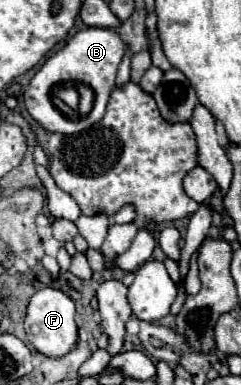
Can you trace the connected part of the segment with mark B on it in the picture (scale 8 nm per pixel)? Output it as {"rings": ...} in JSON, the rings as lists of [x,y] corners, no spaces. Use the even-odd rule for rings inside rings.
{"rings":[[[85,27],[85,29],[77,31],[71,39],[67,39],[67,43],[61,49],[57,49],[43,63],[43,67],[31,79],[27,91],[23,93],[27,111],[47,131],[71,135],[71,133],[79,133],[79,131],[91,127],[93,123],[101,121],[103,115],[105,115],[105,107],[107,107],[109,95],[111,95],[111,91],[115,87],[117,67],[119,67],[123,55],[125,55],[125,43],[123,43],[123,39],[119,37],[117,31],[113,31],[113,29],[101,29],[101,27]],[[73,81],[89,85],[93,89],[93,93],[95,93],[93,111],[87,117],[73,119],[73,113],[67,113],[65,109],[61,109],[59,105],[55,105],[55,101],[51,99],[51,89],[55,85],[65,85],[65,83],[73,83]]]}

